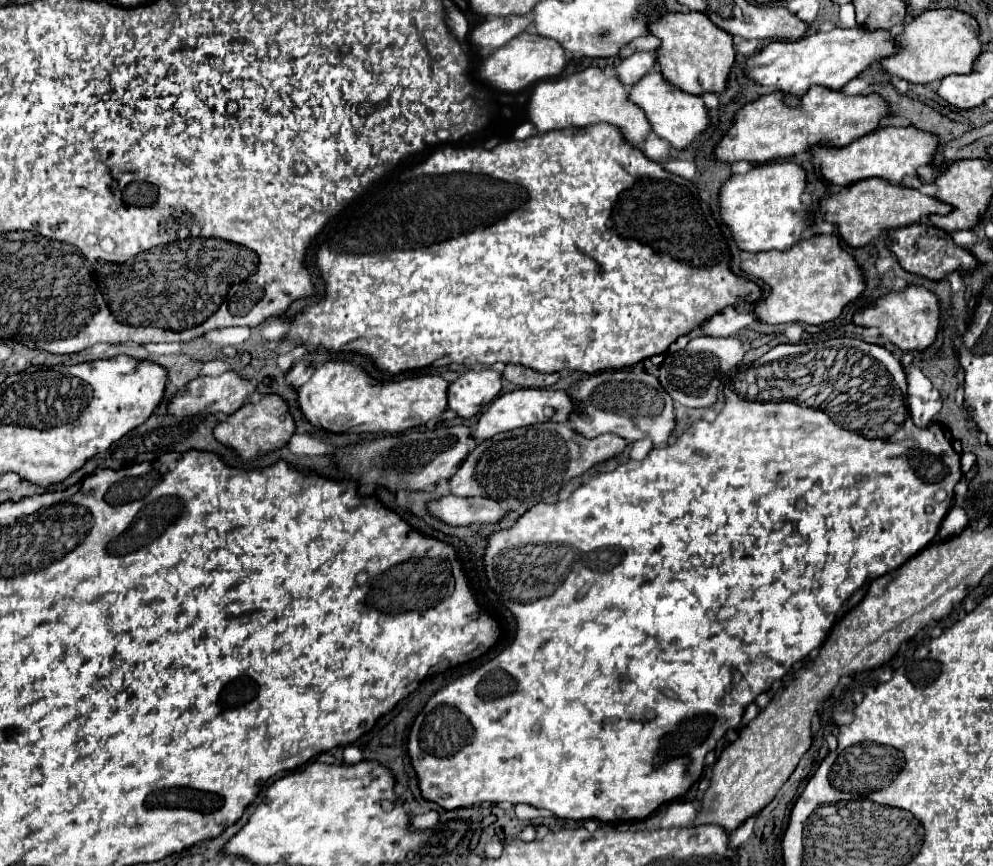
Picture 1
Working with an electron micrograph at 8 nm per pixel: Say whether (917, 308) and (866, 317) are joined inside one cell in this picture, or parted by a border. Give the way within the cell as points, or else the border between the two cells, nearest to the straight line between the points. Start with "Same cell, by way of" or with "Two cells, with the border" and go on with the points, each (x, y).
Same cell, by way of (892, 305)

